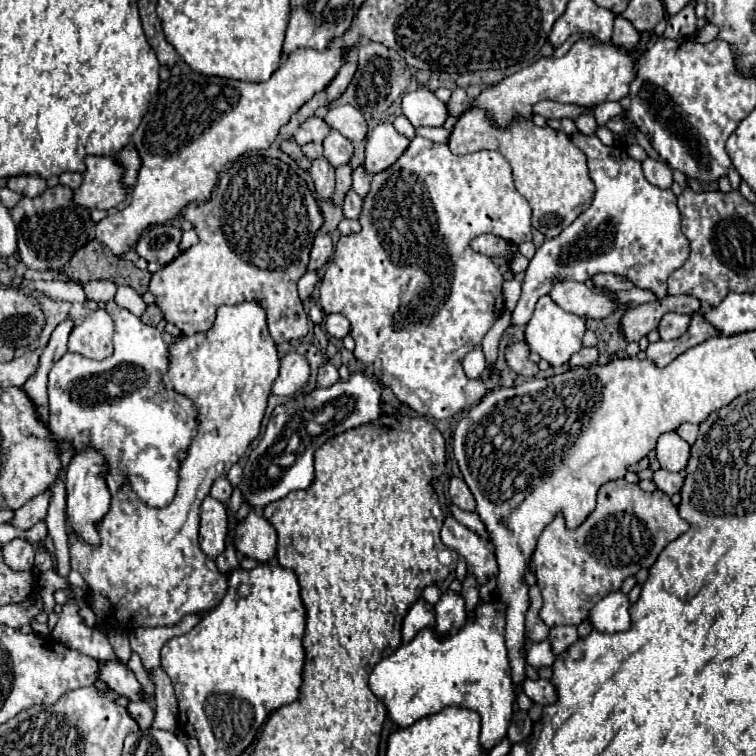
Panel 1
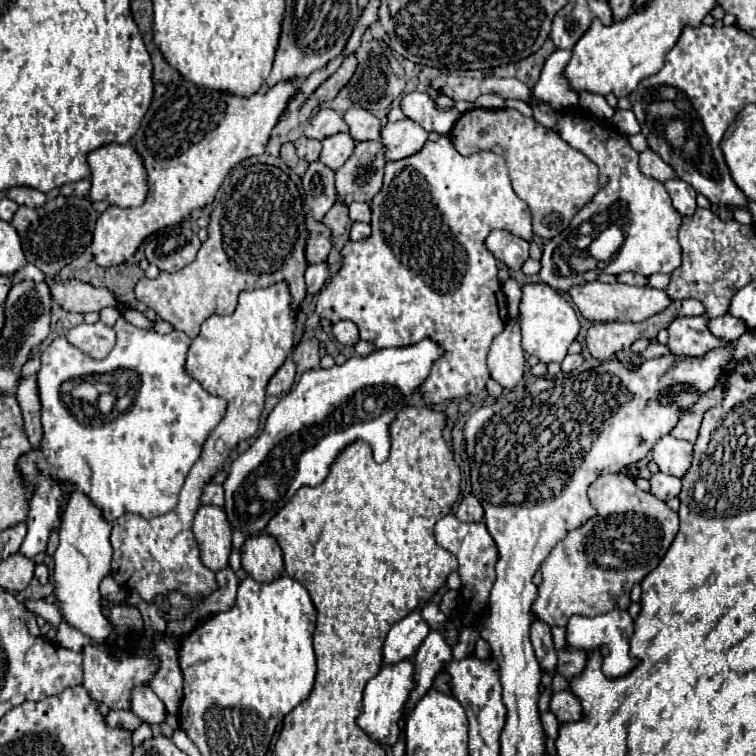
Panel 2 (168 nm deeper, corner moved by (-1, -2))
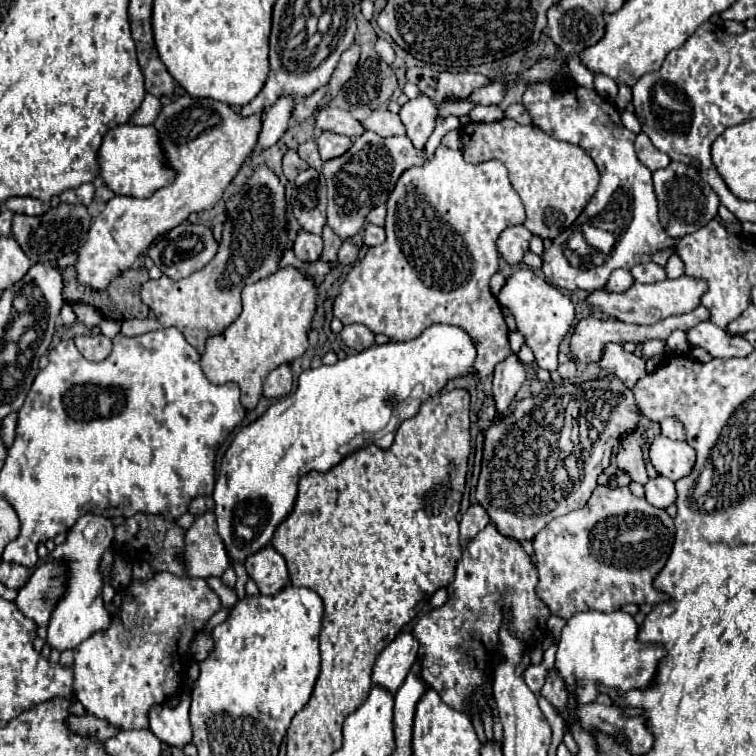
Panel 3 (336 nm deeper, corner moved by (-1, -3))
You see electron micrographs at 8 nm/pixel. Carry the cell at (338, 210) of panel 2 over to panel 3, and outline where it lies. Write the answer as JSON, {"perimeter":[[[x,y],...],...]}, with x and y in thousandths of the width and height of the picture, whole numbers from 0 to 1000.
{"perimeter":[[[435,298],[427,300],[425,313],[427,313],[427,321],[430,321],[430,329],[427,329],[427,335],[425,335],[425,343],[430,343],[430,345],[443,345],[446,332],[448,332],[448,327],[451,327],[451,321],[454,321],[451,313],[448,313]]]}

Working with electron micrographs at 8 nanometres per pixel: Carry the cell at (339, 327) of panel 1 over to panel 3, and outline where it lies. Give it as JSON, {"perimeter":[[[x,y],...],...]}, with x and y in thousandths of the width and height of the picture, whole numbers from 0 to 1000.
{"perimeter":[[[456,430],[451,438],[451,448],[459,459],[470,464],[483,464],[493,456],[496,443],[483,430]]]}

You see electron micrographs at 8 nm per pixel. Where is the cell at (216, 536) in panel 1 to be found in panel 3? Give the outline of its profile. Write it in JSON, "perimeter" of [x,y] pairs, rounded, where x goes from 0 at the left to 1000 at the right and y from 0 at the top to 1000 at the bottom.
{"perimeter":[[[282,676],[258,684],[258,692],[245,708],[245,737],[253,763],[292,763],[306,747],[300,726],[287,705]]]}

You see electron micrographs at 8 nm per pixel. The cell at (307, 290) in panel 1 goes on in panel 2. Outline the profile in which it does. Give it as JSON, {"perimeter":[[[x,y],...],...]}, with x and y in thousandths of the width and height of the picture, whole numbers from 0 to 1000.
{"perimeter":[[[433,347],[411,349],[411,352],[403,357],[406,389],[419,389],[419,386],[423,386],[433,368],[435,368],[435,349],[433,349]]]}

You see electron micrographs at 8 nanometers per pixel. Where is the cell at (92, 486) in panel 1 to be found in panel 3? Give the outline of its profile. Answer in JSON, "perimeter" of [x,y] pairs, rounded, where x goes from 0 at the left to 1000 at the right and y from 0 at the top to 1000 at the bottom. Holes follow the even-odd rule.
{"perimeter":[[[112,679],[94,697],[86,718],[73,724],[70,737],[86,747],[89,771],[86,771],[86,787],[70,803],[67,821],[62,829],[62,851],[67,853],[67,858],[78,858],[78,861],[99,858],[107,848],[118,845],[123,837],[144,832],[147,813],[142,811],[134,790],[136,784],[134,739],[136,739],[136,731],[149,721],[149,708],[152,708],[152,697],[144,687],[123,679]],[[124,713],[134,713],[134,716],[122,716]]]}

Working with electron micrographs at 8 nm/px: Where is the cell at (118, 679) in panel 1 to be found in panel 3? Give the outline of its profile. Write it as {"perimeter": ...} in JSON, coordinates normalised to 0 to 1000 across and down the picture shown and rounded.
{"perimeter":[[[242,919],[239,933],[226,938],[224,933],[202,933],[194,943],[197,964],[221,985],[242,988],[253,980],[253,959],[250,959],[250,919]]]}

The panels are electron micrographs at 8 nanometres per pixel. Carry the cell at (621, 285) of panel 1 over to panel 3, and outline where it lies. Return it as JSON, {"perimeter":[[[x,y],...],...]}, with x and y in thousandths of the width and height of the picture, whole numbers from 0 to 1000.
{"perimeter":[[[856,348],[853,353],[837,353],[835,364],[843,374],[866,374],[866,372],[880,372],[880,356],[869,353],[866,348]]]}

